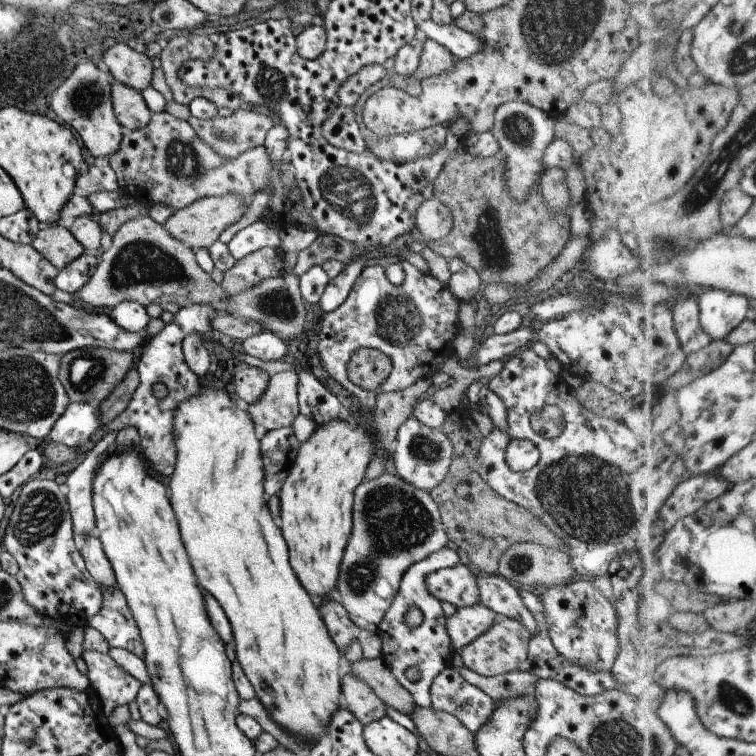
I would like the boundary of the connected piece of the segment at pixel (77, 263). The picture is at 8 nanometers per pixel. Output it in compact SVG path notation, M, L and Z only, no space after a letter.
M80 255L76 260L59 270L55 278L55 288L67 293L79 291L91 278L96 270L98 257Z

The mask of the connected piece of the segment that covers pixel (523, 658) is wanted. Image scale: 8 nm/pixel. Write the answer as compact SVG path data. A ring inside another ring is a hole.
M500 618L483 635L467 644L460 650L463 665L479 675L493 677L510 671L527 669L529 642L532 638L528 629L520 622L511 618Z

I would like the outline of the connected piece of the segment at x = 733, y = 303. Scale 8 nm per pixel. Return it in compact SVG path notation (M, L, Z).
M726 289L706 290L700 295L703 329L717 340L727 340L752 316L750 297Z

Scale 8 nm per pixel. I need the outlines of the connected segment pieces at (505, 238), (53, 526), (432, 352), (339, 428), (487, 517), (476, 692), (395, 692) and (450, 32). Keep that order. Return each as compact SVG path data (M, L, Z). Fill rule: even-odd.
M466 150L463 153L452 154L444 163L440 174L436 177L433 196L440 199L452 211L453 229L446 237L439 241L426 243L436 254L442 256L458 256L464 262L464 266L471 266L477 270L481 282L491 285L502 283L506 285L525 285L545 267L548 266L565 247L570 239L569 214L552 213L543 203L540 194L540 183L538 188L523 202L516 203L505 185L503 160L499 156L490 158L473 157ZM446 246L452 246L450 254L446 252Z
M33 478L24 483L8 520L3 540L3 548L10 552L19 564L19 571L15 578L20 583L24 598L31 607L42 611L47 617L58 622L85 628L90 620L100 612L102 593L101 588L88 572L78 547L79 542L73 532L69 504L65 495L60 491L60 486L48 479Z
M402 258L400 265L405 272L405 278L399 286L388 281L385 268L381 265L366 266L356 279L348 298L338 308L326 314L322 324L316 328L319 334L318 354L324 370L334 380L340 382L354 398L358 398L361 404L370 408L376 406L378 394L356 386L348 378L348 361L357 348L370 347L390 357L393 369L384 381L383 392L394 393L412 386L413 383L425 377L433 377L434 380L443 379L440 371L444 370L442 364L454 355L453 343L461 333L458 310L462 302L447 284L438 281L430 272L421 272L416 266Z
M345 417L344 419L331 420L328 424L319 426L312 433L312 436L299 446L295 461L293 462L292 468L289 470L289 475L286 477L284 484L280 489L280 504L282 504L282 514L280 514L282 526L280 526L280 528L282 528L284 538L286 538L286 542L288 542L288 550L290 550L290 564L292 564L292 568L294 568L294 572L298 574L300 582L304 584L304 588L306 588L310 594L316 594L316 596L318 596L318 600L316 600L318 603L326 597L337 597L335 586L337 585L337 580L339 579L339 568L345 553L346 545L348 544L351 532L353 531L354 493L356 487L362 484L362 479L364 478L364 474L366 474L366 468L368 468L368 464L370 464L370 461L373 459L374 452L376 452L376 442L374 436L372 436L366 427L359 425L356 422L357 420L359 421L360 418L355 420L351 417Z
M464 409L447 414L442 426L453 444L453 461L447 477L429 493L439 504L441 521L449 540L462 548L468 560L486 574L496 574L501 554L516 543L536 543L550 549L566 551L566 544L557 537L540 519L528 509L507 501L492 488L486 488L478 470L480 466L479 447L485 439ZM478 482L478 484L474 484ZM476 486L476 488L474 488Z
M446 665L431 686L431 706L434 710L453 714L471 733L490 720L495 704L485 692L470 684L453 666Z
M364 657L353 662L350 673L362 682L368 683L388 706L393 706L408 716L413 712L416 704L412 695L394 678L381 657L375 659Z
M428 19L416 26L422 36L441 44L458 59L469 59L483 50L483 40L477 34L456 27L454 22L439 25Z

